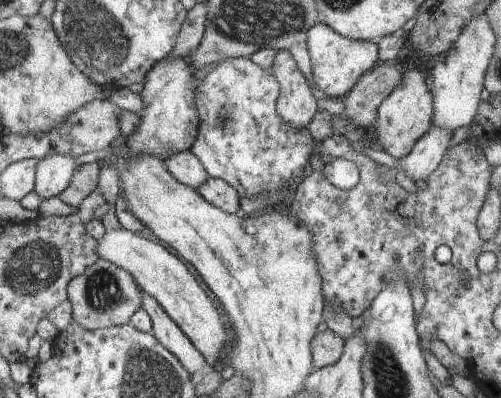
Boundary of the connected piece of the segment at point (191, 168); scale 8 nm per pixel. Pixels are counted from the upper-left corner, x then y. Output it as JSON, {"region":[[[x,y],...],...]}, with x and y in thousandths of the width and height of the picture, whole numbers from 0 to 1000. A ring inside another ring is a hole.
{"region":[[[381,377],[351,384],[329,415],[353,455],[383,475],[397,477],[421,447],[403,405]]]}

